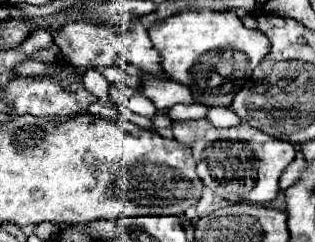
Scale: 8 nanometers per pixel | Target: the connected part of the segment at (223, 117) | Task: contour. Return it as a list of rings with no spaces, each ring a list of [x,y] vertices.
[[[211,108],[205,116],[215,128],[227,128],[227,126],[237,126],[241,120],[235,118],[235,112],[229,108]]]

